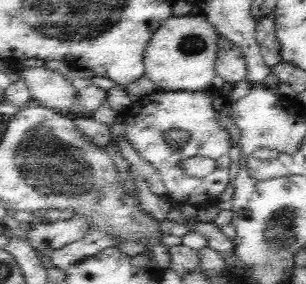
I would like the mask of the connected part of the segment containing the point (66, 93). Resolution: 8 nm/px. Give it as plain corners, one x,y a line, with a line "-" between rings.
42,66
22,69
21,75
36,104
65,114
69,114
69,110
76,105
77,90
62,73

